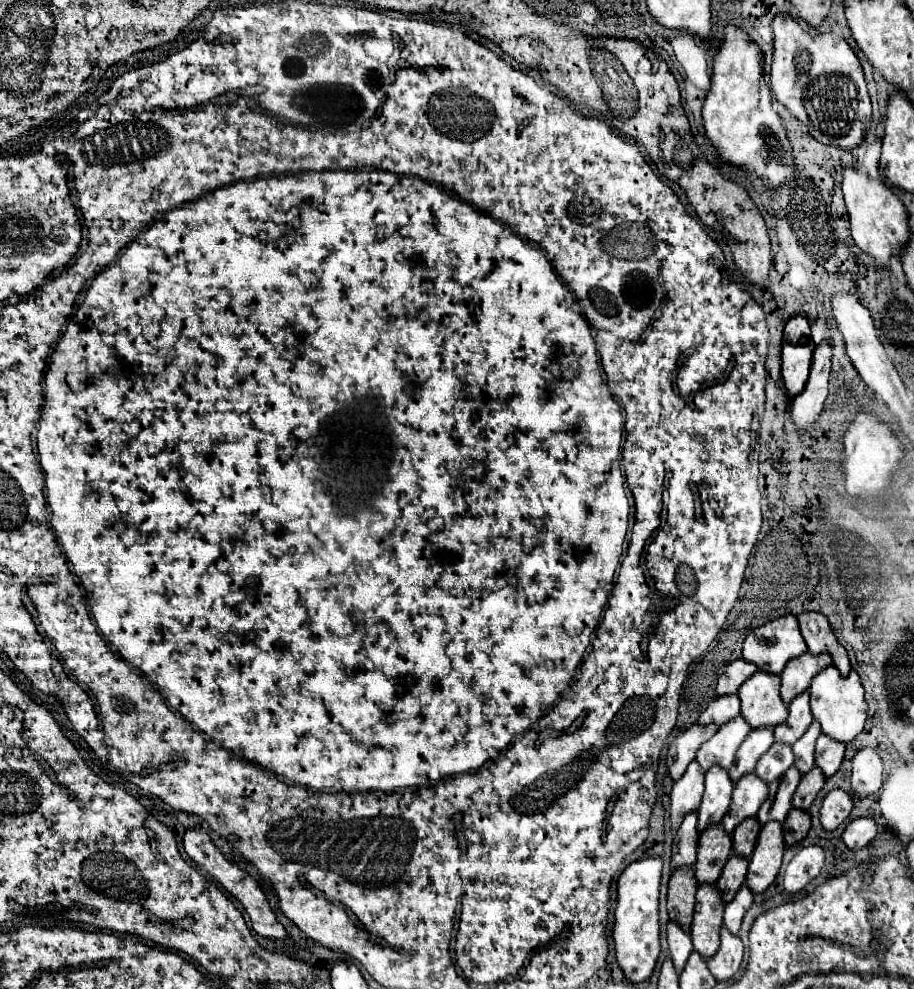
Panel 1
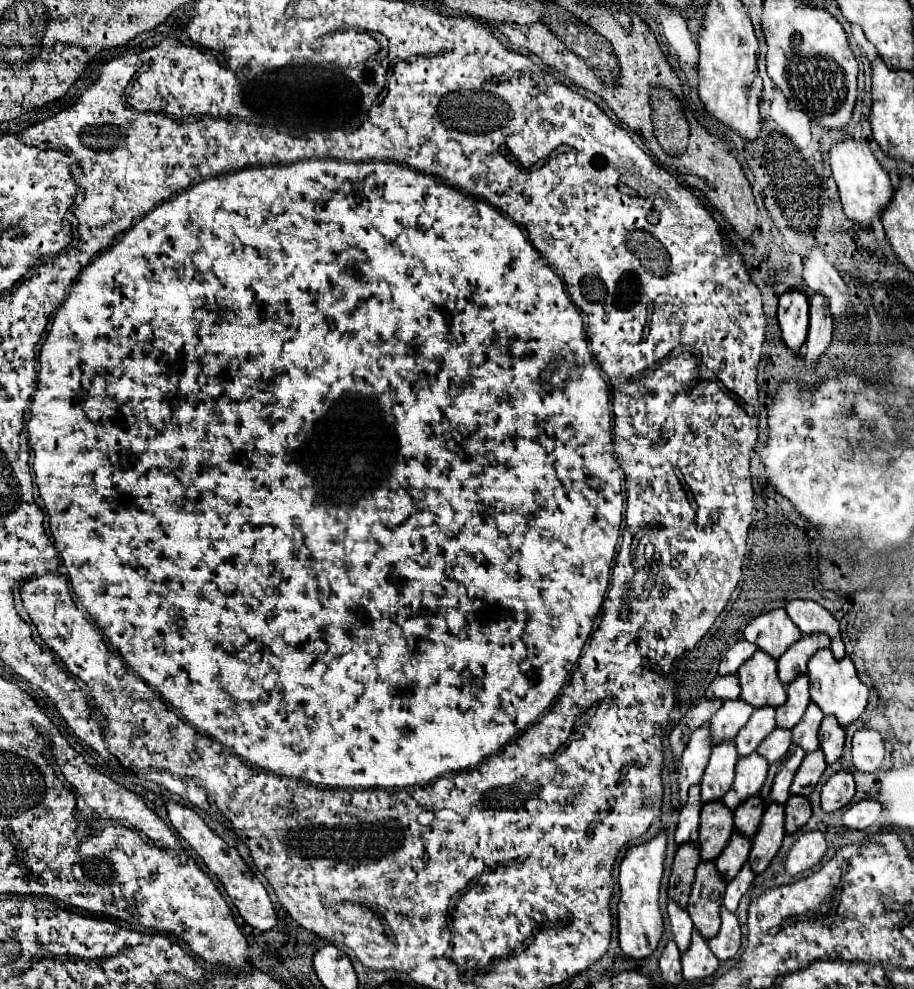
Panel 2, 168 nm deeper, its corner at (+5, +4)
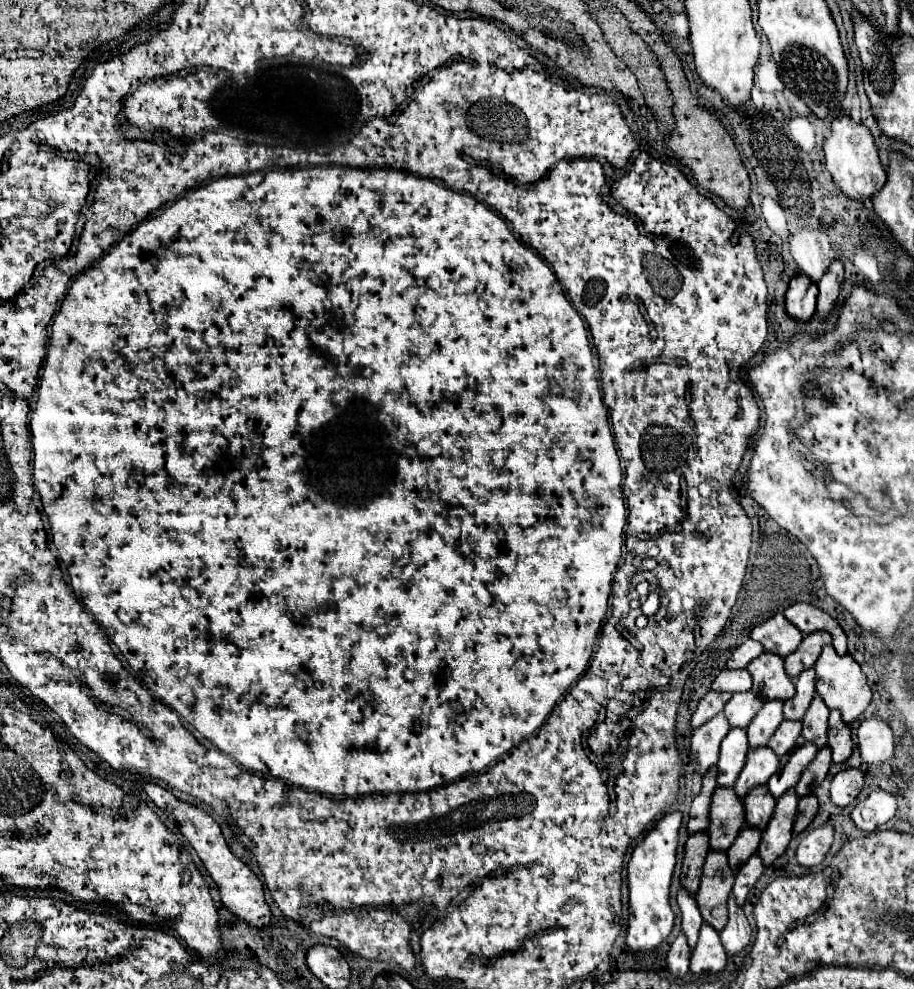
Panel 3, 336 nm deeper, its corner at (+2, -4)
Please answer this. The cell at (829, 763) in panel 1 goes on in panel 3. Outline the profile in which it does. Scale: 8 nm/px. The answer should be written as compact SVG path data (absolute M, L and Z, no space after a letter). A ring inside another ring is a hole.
M833 709L829 715L829 747L833 751L835 763L847 761L853 751L851 727L841 719L841 713L837 709Z

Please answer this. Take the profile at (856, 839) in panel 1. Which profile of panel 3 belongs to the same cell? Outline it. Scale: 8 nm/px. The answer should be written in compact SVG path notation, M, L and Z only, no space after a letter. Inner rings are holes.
M875 789L867 795L867 799L859 801L853 811L851 811L851 819L855 821L855 825L867 833L875 831L879 825L887 823L897 811L897 799L895 795L883 791L883 789Z

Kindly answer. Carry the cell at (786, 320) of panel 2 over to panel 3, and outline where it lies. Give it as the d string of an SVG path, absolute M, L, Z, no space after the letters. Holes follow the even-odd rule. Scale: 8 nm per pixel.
M797 273L789 281L789 289L787 289L787 301L785 301L787 313L795 319L809 321L815 313L817 293L819 291L817 291L815 281L811 281L805 273Z

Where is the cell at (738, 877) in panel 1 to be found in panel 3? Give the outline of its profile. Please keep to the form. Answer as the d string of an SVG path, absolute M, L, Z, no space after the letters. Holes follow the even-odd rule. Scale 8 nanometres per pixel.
M745 825L745 827L739 831L735 843L727 849L729 865L731 865L731 869L733 869L735 873L737 873L737 869L741 869L741 865L743 865L753 853L757 853L759 841L761 841L761 829Z

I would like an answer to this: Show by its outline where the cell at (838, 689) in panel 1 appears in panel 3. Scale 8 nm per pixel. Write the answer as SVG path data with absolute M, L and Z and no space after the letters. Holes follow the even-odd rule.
M825 645L823 653L819 655L819 659L815 663L815 671L817 671L817 687L815 687L817 693L823 697L823 701L829 709L841 711L845 723L855 721L871 703L871 689L867 685L865 673L861 671L859 663L849 653L837 655L833 645Z

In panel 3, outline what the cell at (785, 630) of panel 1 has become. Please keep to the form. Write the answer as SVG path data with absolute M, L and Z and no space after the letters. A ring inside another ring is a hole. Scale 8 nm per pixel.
M773 615L765 623L753 627L751 639L759 641L765 651L771 651L779 657L787 657L801 643L803 633L785 619L785 615Z

